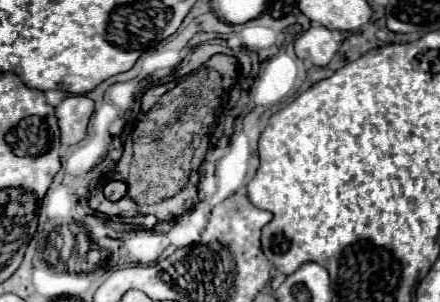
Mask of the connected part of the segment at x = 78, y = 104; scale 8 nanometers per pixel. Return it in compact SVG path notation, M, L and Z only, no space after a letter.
M71 95L57 105L55 115L59 119L61 143L75 145L85 139L87 125L93 115L93 101L85 95Z

